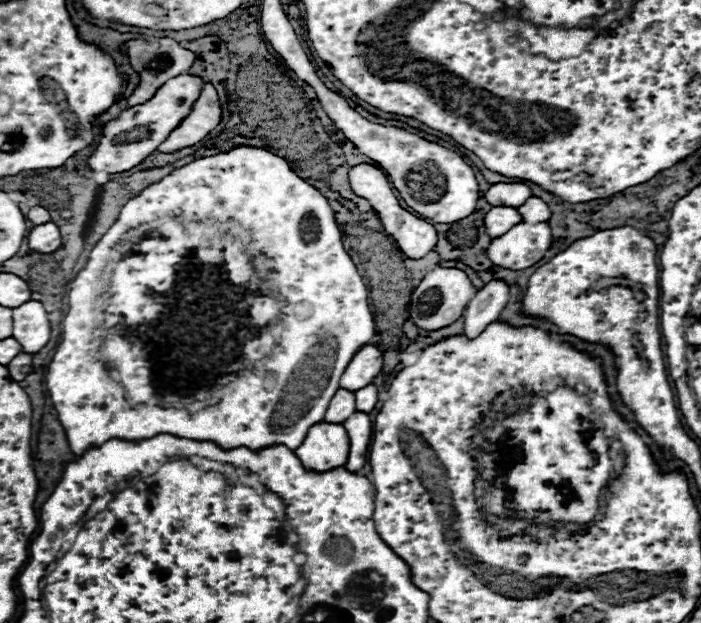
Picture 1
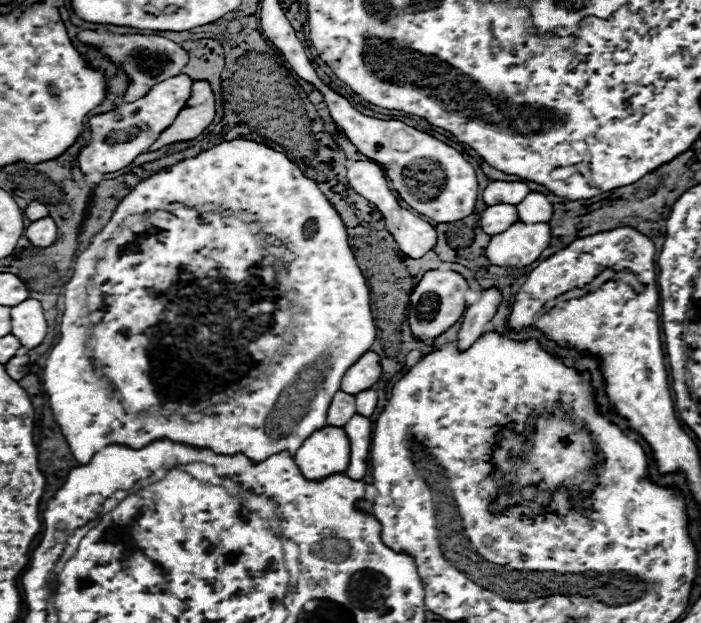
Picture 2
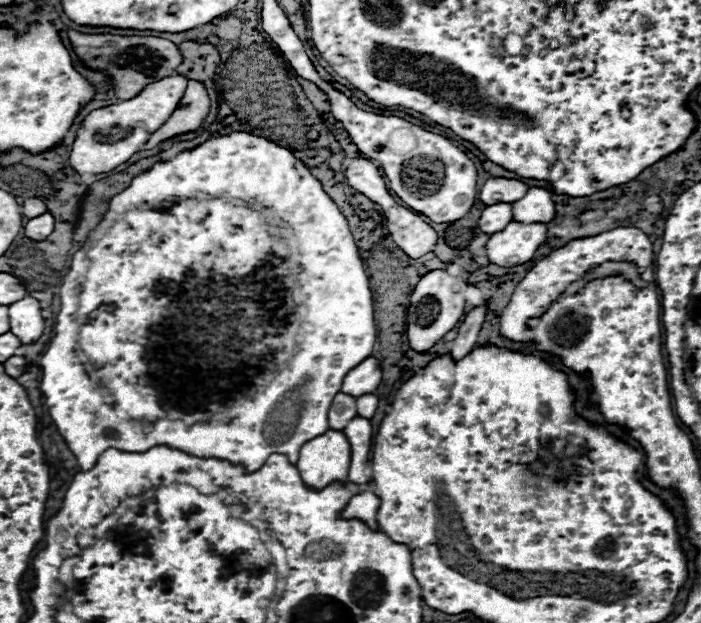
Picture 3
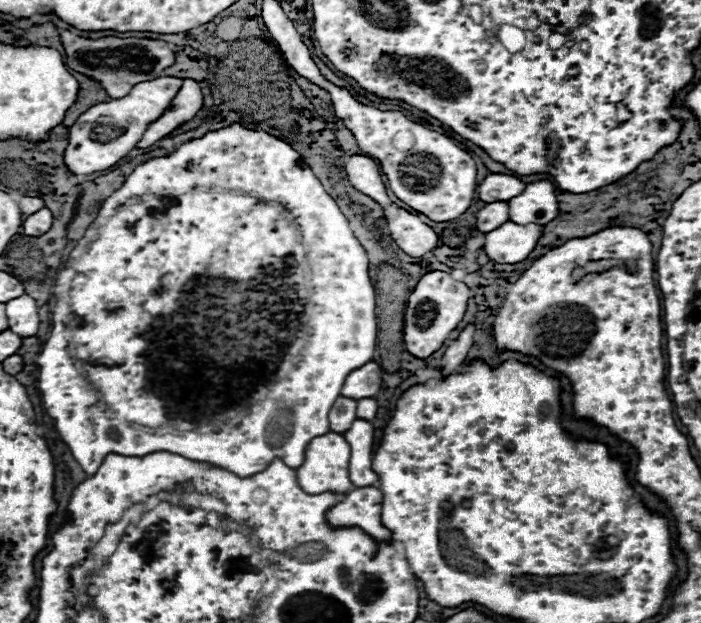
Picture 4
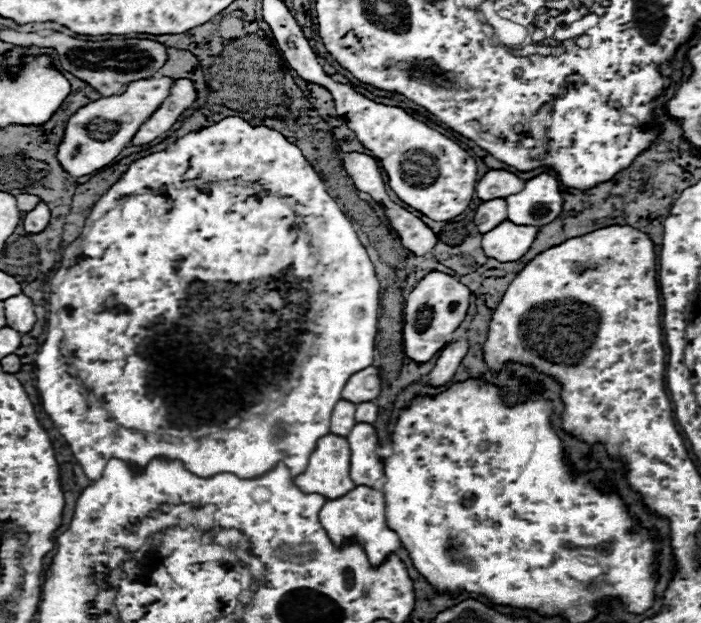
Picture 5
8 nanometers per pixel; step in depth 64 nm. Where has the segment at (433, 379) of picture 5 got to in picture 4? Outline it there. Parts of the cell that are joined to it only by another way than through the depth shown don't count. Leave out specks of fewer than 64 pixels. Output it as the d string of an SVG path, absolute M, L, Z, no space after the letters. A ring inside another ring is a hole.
M466 326L460 332L460 336L454 342L450 342L450 346L446 348L446 352L444 352L442 360L440 360L440 372L442 372L444 378L450 376L452 372L456 372L458 366L464 362L468 350L472 346L472 334L474 334L474 328Z

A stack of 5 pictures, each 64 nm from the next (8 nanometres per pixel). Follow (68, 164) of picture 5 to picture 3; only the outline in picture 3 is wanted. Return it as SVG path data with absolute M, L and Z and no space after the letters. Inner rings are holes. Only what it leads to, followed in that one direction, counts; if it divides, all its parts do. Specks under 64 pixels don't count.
M166 76L148 84L132 100L120 100L104 108L92 110L76 130L76 140L70 150L70 166L78 174L100 174L110 172L122 162L126 162L134 152L142 150L142 144L148 140L150 132L160 128L164 120L178 108L180 98L184 96L188 78L184 76Z

